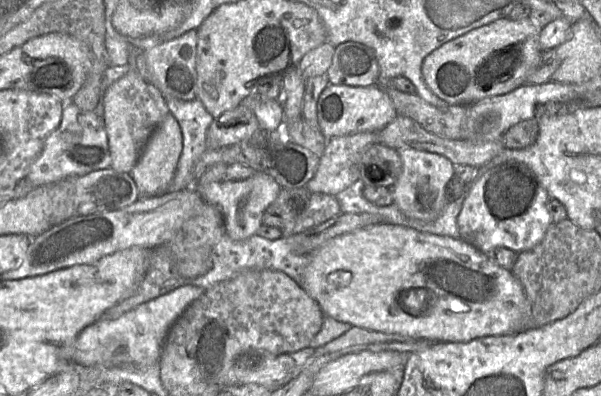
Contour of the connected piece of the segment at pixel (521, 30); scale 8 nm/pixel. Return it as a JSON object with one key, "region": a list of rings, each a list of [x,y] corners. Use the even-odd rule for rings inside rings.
{"region":[[[529,18],[511,20],[497,19],[451,39],[427,55],[422,64],[422,75],[430,90],[450,105],[468,105],[482,99],[506,94],[526,84],[528,76],[538,66],[542,50],[539,44],[539,26]]]}

